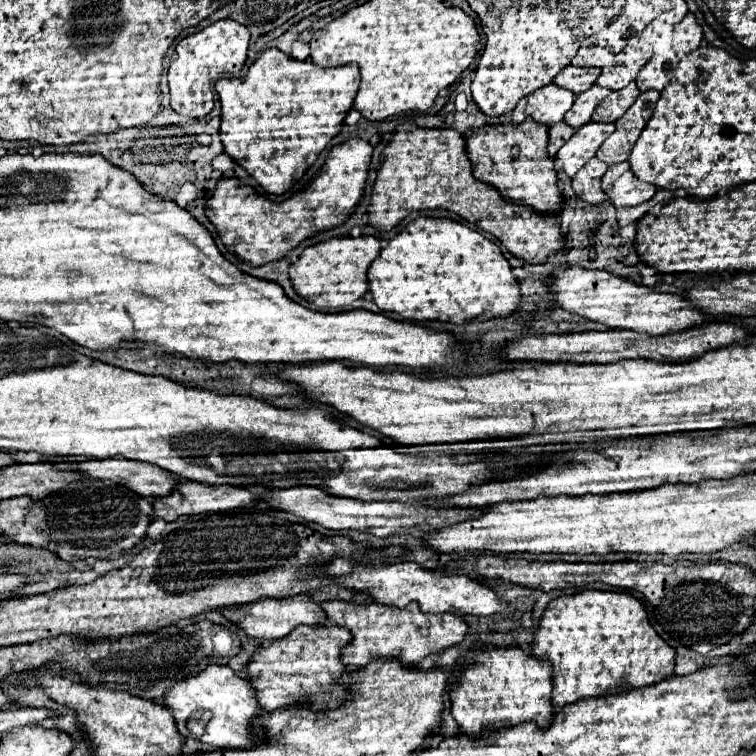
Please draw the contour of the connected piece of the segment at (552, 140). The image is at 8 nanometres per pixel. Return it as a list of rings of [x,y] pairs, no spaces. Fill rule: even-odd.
[[[557,122],[555,126],[549,128],[549,156],[555,158],[555,154],[559,152],[559,148],[575,134],[575,130],[565,124],[565,122]]]

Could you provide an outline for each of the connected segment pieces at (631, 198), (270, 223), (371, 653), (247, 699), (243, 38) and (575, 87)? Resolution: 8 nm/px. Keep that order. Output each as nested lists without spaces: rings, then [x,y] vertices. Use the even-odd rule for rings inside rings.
[[[629,162],[613,164],[607,168],[605,176],[601,178],[603,190],[609,196],[609,202],[615,208],[621,206],[637,206],[653,198],[657,188],[653,184],[641,182],[629,168]]]
[[[351,138],[341,146],[335,146],[327,156],[323,172],[311,182],[311,186],[285,202],[267,200],[237,178],[223,178],[207,200],[205,214],[215,226],[221,242],[227,248],[233,248],[233,252],[247,264],[263,266],[281,260],[303,240],[347,222],[361,200],[371,152],[371,144],[361,138]]]
[[[321,602],[321,608],[331,618],[333,624],[343,626],[351,632],[351,642],[341,650],[341,662],[345,666],[363,668],[371,658],[405,660],[407,664],[417,664],[429,654],[441,652],[449,646],[459,644],[467,634],[467,624],[455,614],[425,614],[417,602],[405,608],[381,606],[381,604],[351,604],[351,602]]]
[[[209,664],[205,670],[201,670],[195,676],[187,676],[183,680],[177,680],[163,696],[163,704],[171,708],[171,714],[175,718],[177,730],[181,736],[185,736],[187,720],[197,710],[207,710],[213,714],[213,718],[207,722],[205,732],[201,736],[203,744],[211,744],[217,748],[249,748],[255,744],[251,736],[251,722],[259,716],[259,704],[255,698],[253,684],[237,674],[229,666]]]
[[[221,20],[205,30],[183,38],[173,54],[167,80],[171,90],[171,108],[189,118],[205,118],[213,110],[213,86],[217,80],[241,72],[247,60],[249,30],[233,20]]]
[[[567,66],[563,68],[557,78],[553,80],[553,84],[571,90],[573,94],[581,94],[587,88],[591,88],[597,80],[597,76],[601,74],[601,68],[577,68],[577,66]]]

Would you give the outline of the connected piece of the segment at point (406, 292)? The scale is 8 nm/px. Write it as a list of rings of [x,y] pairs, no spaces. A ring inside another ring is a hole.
[[[429,216],[415,218],[401,234],[389,240],[369,268],[369,290],[373,302],[385,312],[397,312],[405,320],[439,320],[451,324],[463,324],[473,318],[505,318],[517,312],[521,302],[519,282],[497,244],[461,222]]]

